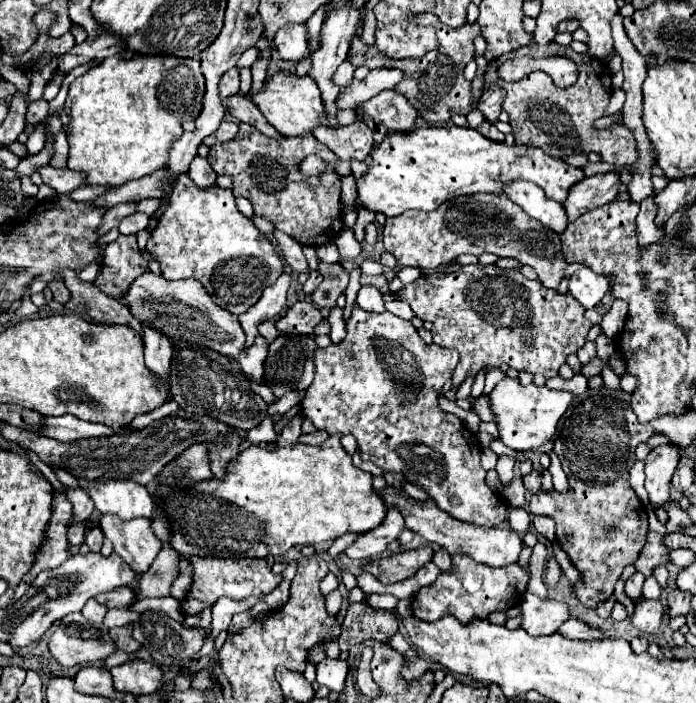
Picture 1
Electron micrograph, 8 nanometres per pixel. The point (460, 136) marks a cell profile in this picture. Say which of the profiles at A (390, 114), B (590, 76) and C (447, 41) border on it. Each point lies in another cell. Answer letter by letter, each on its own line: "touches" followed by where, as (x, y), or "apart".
A: touches (402, 131)
B: touches (540, 149)
C: touches (437, 124)

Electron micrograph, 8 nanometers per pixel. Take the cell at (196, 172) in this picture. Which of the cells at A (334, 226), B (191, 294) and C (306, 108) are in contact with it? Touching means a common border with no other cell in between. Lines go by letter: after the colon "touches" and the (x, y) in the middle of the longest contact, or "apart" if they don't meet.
A: touches (211, 166)
B: apart
C: apart

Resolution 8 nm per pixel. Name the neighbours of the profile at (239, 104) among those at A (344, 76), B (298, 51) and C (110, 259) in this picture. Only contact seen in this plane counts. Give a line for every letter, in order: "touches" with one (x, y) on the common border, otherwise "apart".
A: apart
B: apart
C: apart

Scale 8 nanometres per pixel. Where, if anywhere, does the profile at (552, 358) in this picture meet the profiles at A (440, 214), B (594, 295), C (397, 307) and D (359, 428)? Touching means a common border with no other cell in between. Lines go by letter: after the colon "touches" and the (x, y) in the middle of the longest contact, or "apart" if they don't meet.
A: touches (438, 268)
B: touches (577, 300)
C: touches (407, 304)
D: touches (450, 348)

